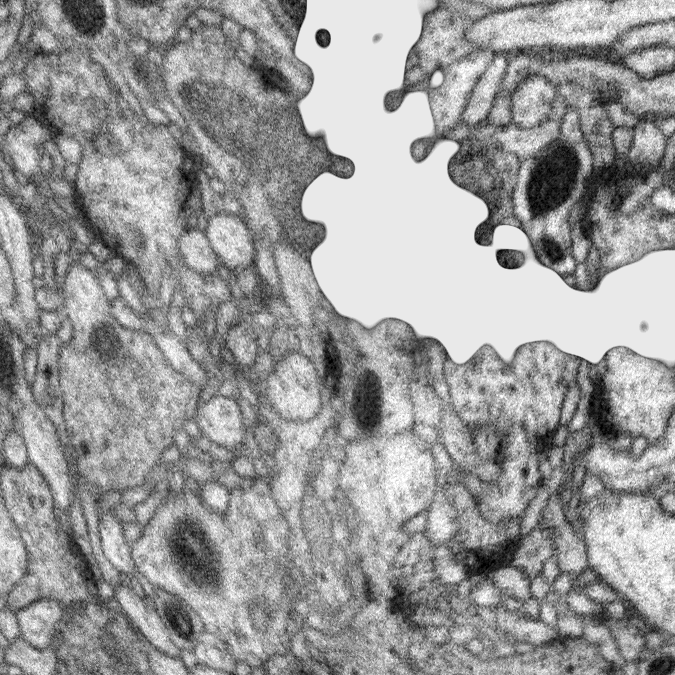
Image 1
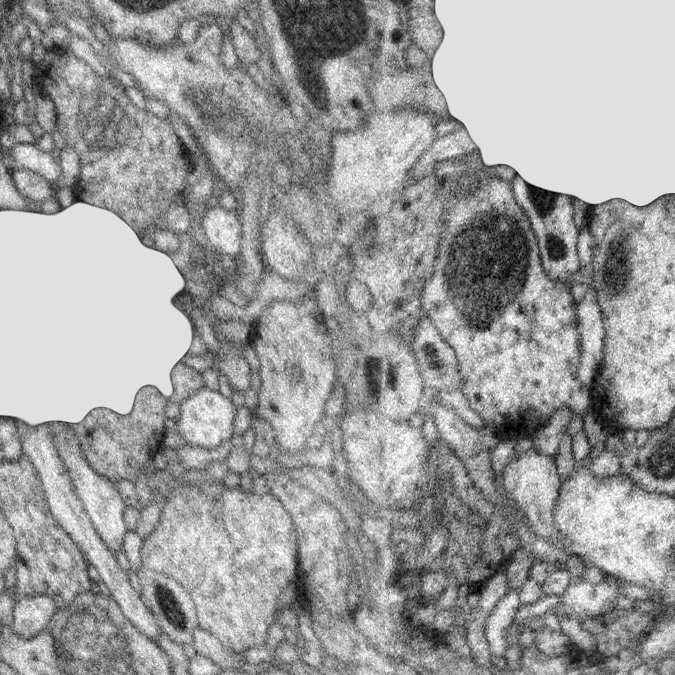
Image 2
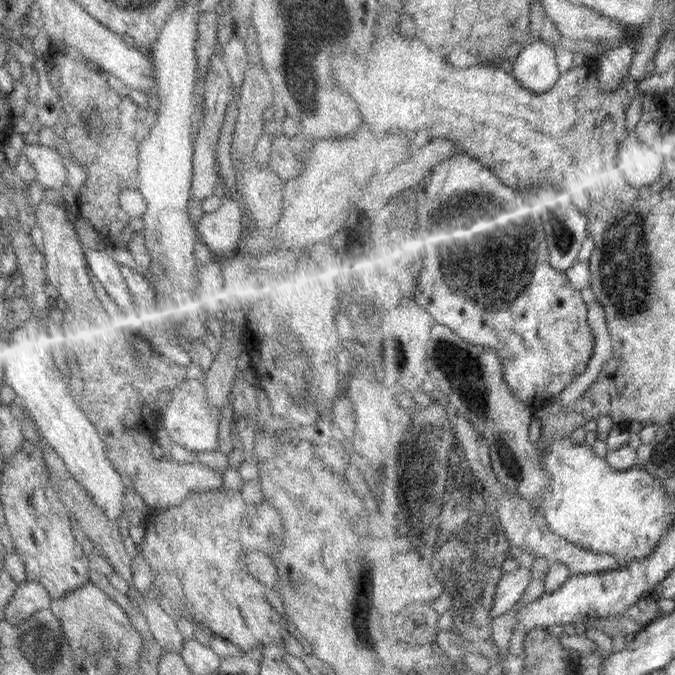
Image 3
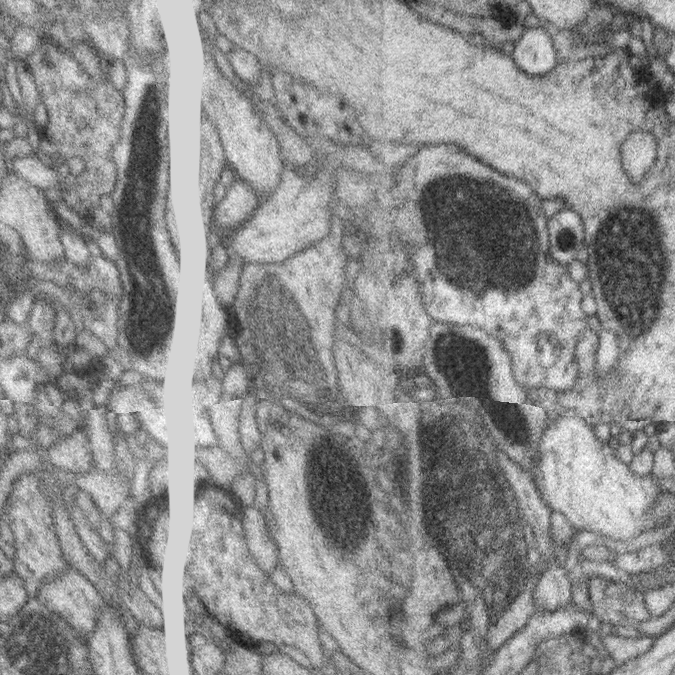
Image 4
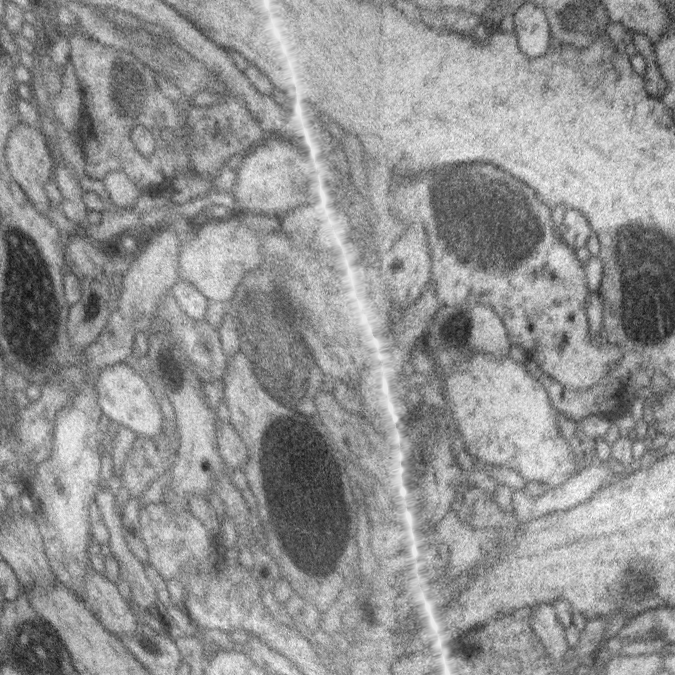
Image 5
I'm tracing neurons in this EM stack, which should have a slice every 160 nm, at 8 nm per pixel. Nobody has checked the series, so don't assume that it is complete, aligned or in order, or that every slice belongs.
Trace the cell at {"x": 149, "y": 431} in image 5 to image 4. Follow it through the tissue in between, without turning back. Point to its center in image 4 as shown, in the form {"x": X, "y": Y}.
{"x": 159, "y": 415}

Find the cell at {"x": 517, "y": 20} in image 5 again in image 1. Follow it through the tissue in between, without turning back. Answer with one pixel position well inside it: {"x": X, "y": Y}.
{"x": 532, "y": 104}

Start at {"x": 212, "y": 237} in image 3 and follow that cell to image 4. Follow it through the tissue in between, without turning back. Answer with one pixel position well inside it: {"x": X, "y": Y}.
{"x": 239, "y": 203}

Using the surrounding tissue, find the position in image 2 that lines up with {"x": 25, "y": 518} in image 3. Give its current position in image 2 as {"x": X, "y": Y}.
{"x": 20, "y": 520}

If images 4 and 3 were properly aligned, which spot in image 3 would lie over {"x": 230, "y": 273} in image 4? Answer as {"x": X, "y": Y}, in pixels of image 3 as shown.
{"x": 226, "y": 279}

